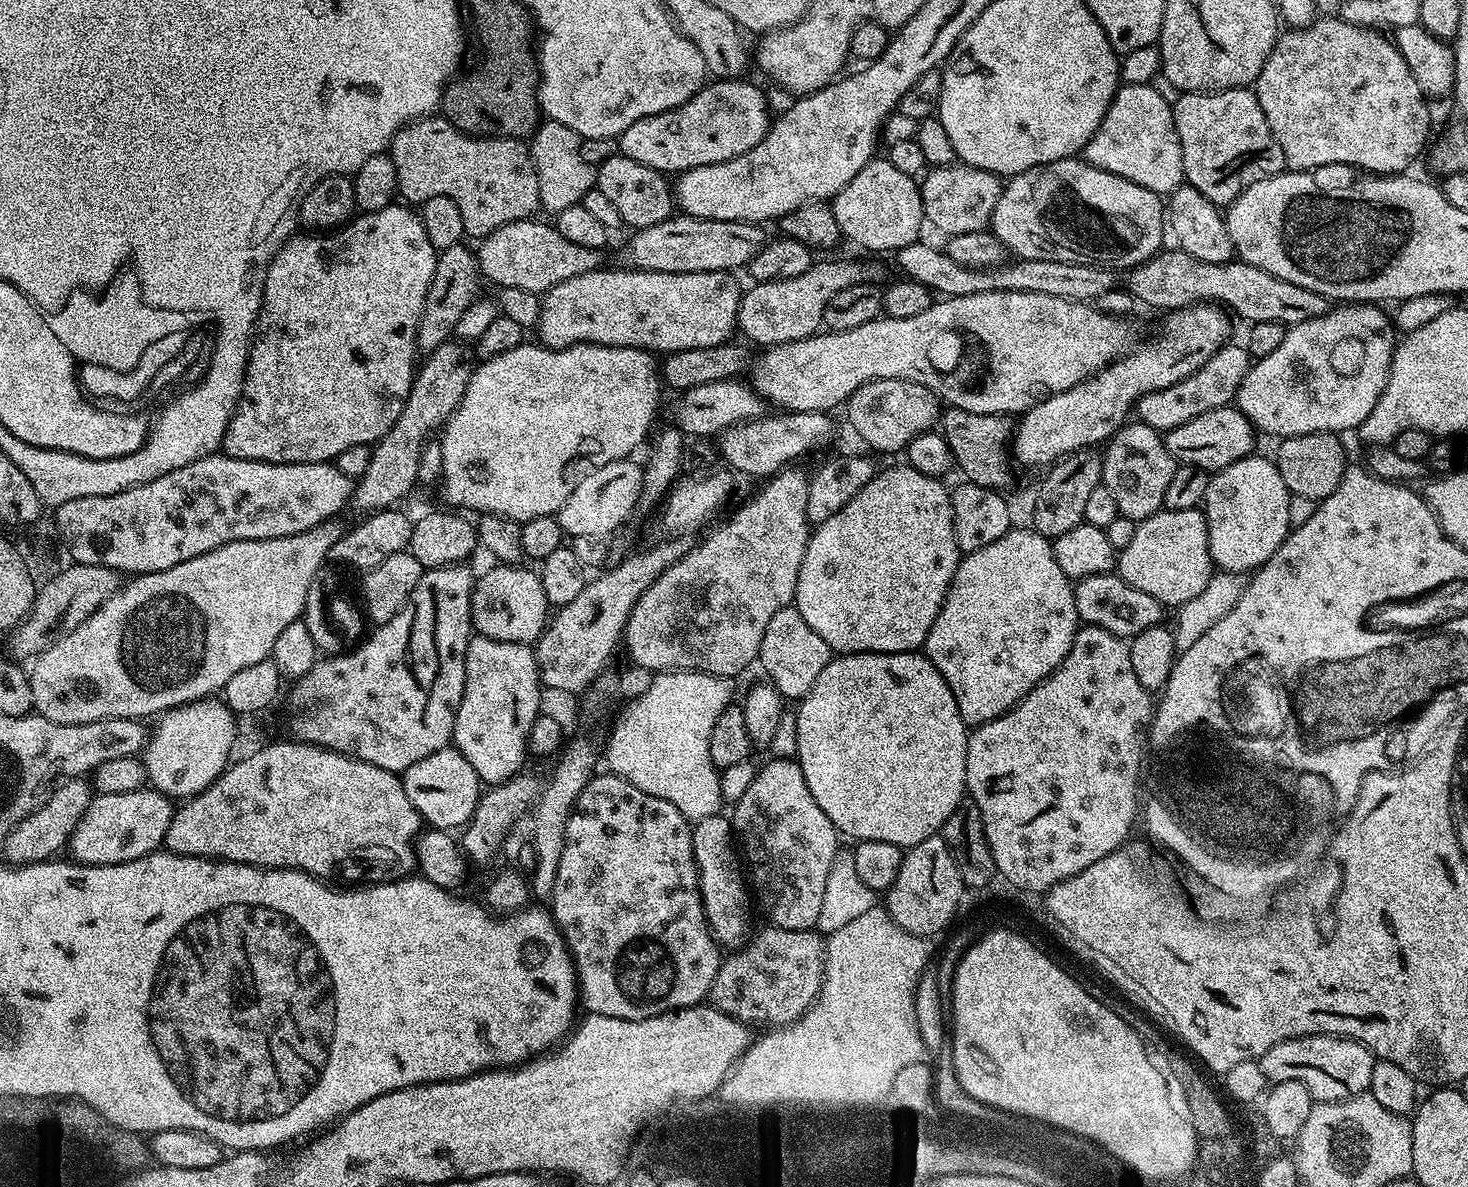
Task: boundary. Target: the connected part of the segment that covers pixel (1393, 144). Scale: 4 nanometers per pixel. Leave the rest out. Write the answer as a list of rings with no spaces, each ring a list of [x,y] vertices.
[[[1316,18],[1305,28],[1292,28],[1281,31],[1276,38],[1276,44],[1270,50],[1270,58],[1266,58],[1266,66],[1258,74],[1254,91],[1262,106],[1262,114],[1266,114],[1266,122],[1278,142],[1282,146],[1284,163],[1293,172],[1311,172],[1313,168],[1330,166],[1331,164],[1348,164],[1351,168],[1363,170],[1368,174],[1404,174],[1408,168],[1425,151],[1424,143],[1428,140],[1428,127],[1432,120],[1428,117],[1428,104],[1424,91],[1414,82],[1414,74],[1410,74],[1410,66],[1406,66],[1406,58],[1396,49],[1395,43],[1388,40],[1383,31],[1361,24],[1351,24],[1342,18]]]

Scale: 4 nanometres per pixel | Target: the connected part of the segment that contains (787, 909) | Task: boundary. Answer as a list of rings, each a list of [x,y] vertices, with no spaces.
[[[772,758],[769,761],[769,764],[759,765],[750,789],[750,798],[731,805],[732,830],[742,849],[755,899],[757,896],[761,906],[764,907],[764,916],[768,919],[765,921],[777,928],[812,930],[816,928],[818,913],[822,911],[826,878],[830,875],[830,866],[838,851],[836,845],[838,833],[830,818],[822,814],[822,806],[814,802],[814,794],[810,794],[810,786],[806,786],[806,778],[799,763],[792,758]]]

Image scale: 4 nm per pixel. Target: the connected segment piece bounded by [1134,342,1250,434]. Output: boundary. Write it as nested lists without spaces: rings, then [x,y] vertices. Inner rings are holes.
[[[1229,342],[1218,349],[1198,370],[1194,370],[1194,374],[1182,378],[1182,382],[1174,382],[1174,386],[1154,390],[1138,400],[1134,409],[1135,419],[1163,434],[1174,430],[1174,426],[1186,426],[1186,422],[1198,418],[1198,414],[1227,408],[1235,401],[1238,386],[1242,386],[1242,378],[1246,378],[1249,367],[1247,347],[1240,345],[1239,348],[1235,342]]]

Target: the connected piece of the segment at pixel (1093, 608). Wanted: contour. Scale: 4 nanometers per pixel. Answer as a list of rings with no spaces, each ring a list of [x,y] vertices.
[[[1112,572],[1094,574],[1075,581],[1072,593],[1074,606],[1085,625],[1093,624],[1102,630],[1110,630],[1110,634],[1121,638],[1142,634],[1142,630],[1150,630],[1165,619],[1166,608],[1158,602],[1158,598],[1150,598],[1150,594],[1130,586],[1130,582]]]

